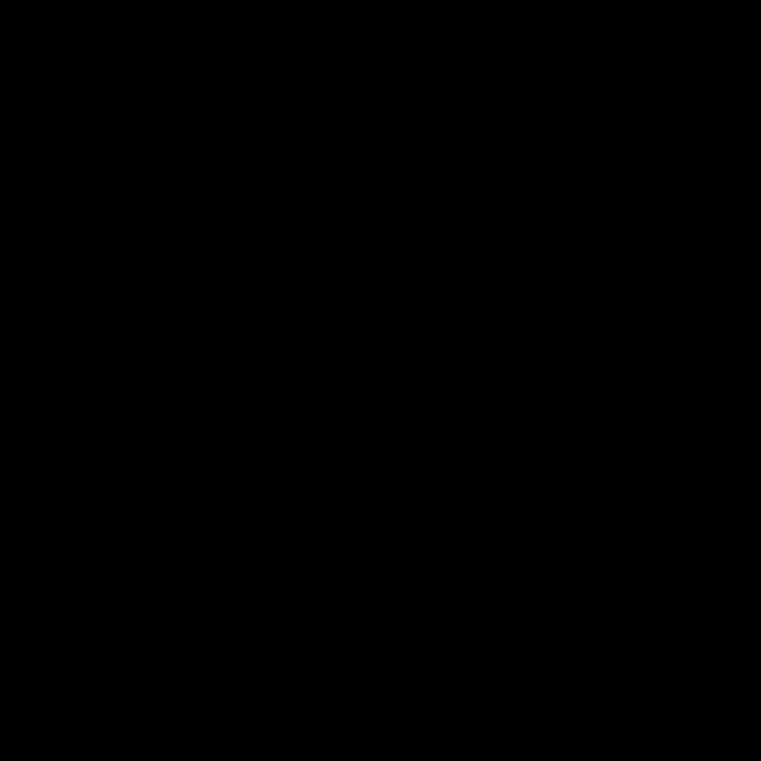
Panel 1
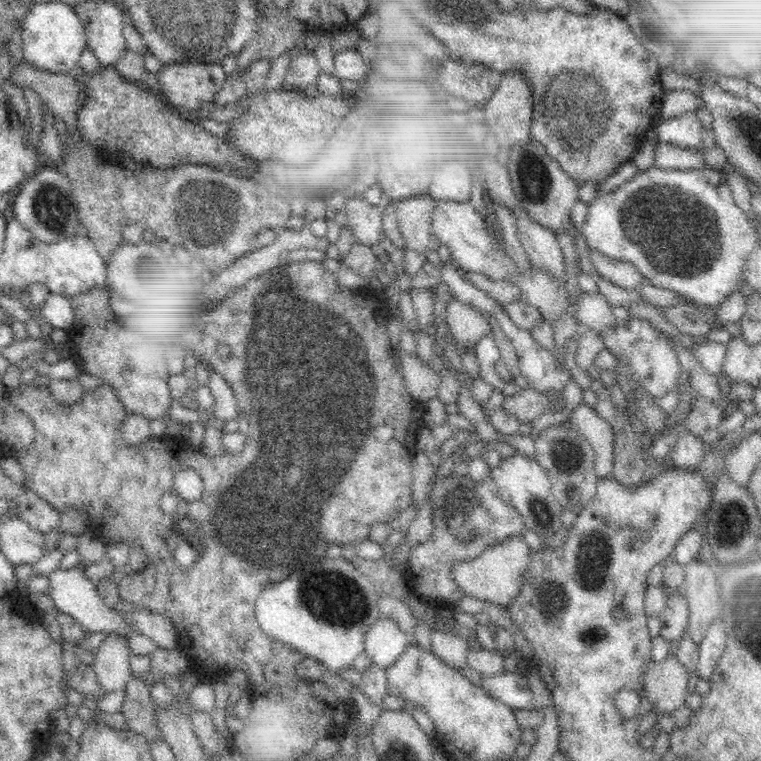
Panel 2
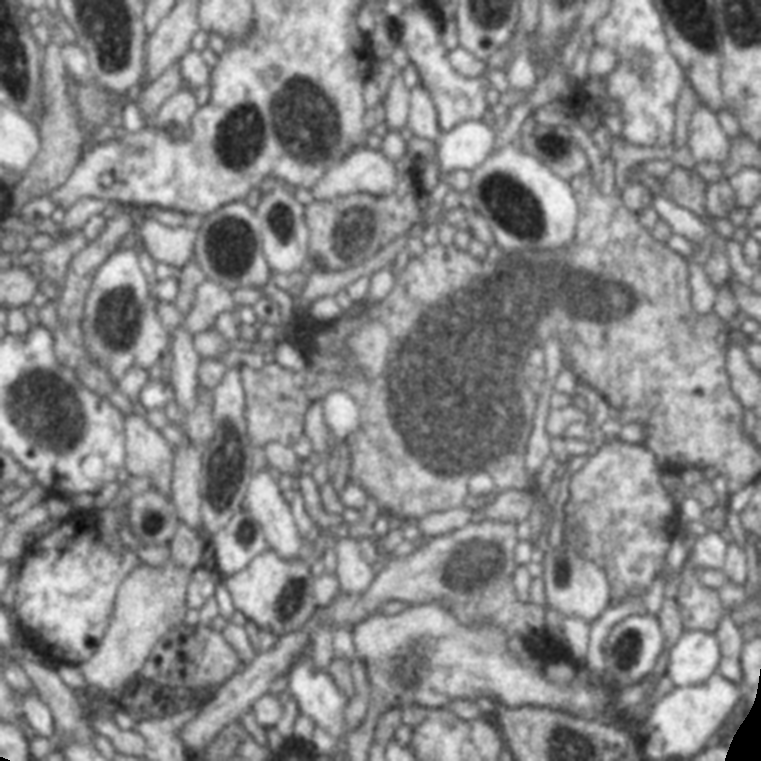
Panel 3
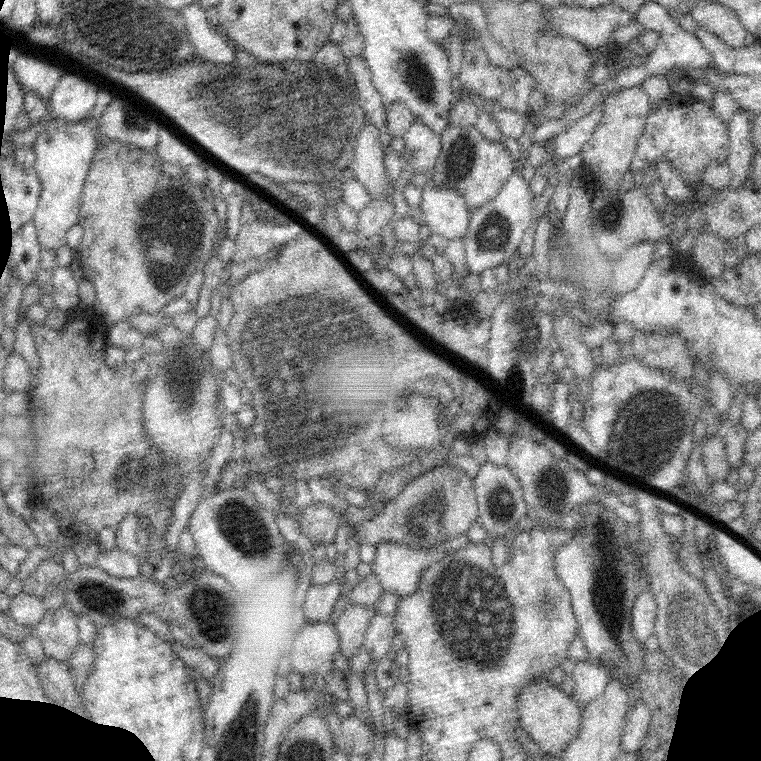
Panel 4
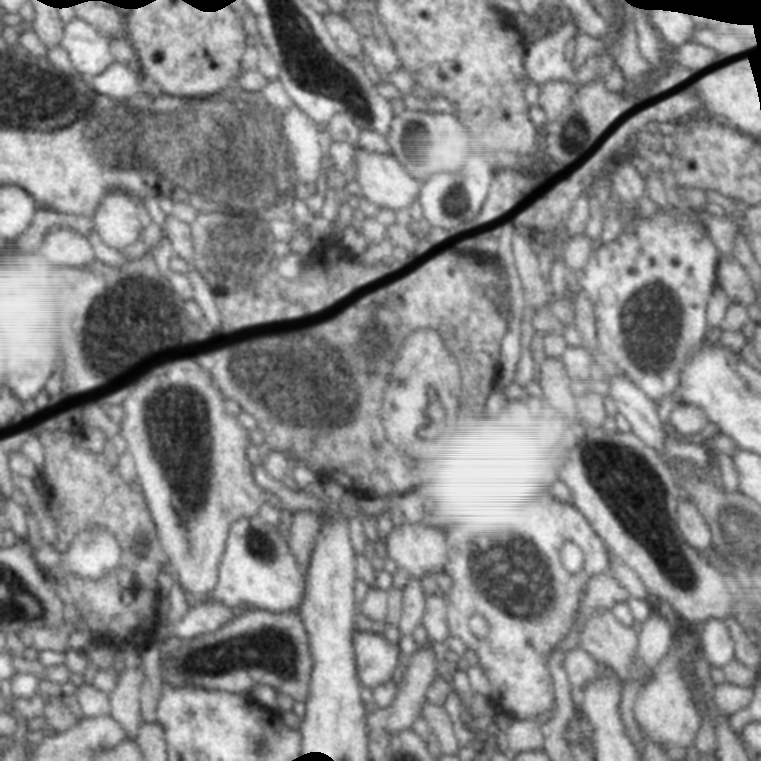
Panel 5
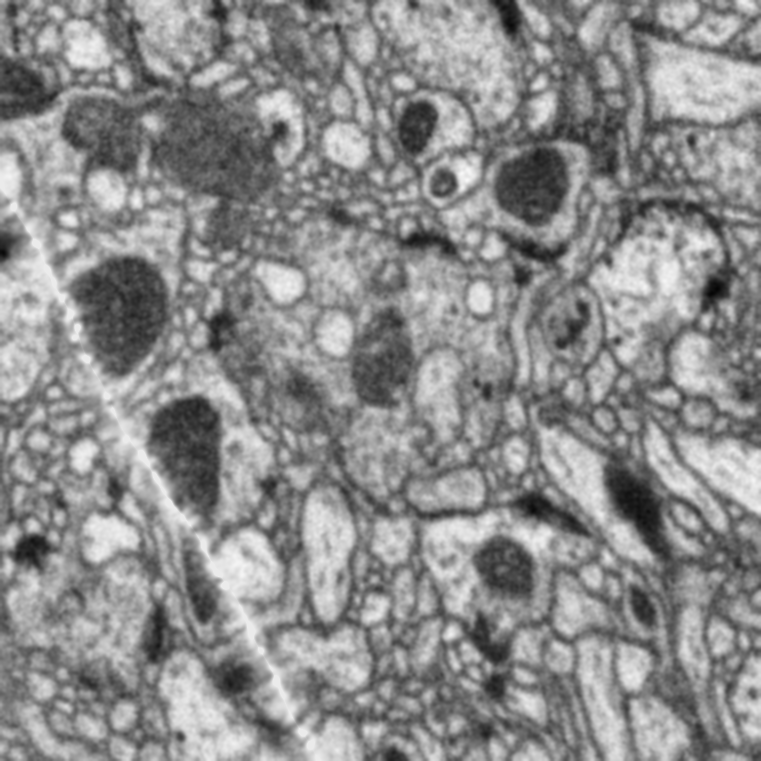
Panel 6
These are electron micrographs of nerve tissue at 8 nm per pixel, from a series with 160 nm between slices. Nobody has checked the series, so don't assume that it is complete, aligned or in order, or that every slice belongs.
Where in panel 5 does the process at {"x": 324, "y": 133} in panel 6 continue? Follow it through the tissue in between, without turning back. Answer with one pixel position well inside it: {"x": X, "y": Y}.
{"x": 380, "y": 178}

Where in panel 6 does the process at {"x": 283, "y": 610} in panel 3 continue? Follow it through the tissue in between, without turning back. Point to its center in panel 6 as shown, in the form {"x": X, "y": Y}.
{"x": 431, "y": 121}

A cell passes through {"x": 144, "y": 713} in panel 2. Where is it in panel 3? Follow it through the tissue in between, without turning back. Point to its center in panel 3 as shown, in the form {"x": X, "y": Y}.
{"x": 744, "y": 152}

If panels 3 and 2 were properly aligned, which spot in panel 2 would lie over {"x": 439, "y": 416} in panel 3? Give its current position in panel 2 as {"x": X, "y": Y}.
{"x": 313, "y": 367}

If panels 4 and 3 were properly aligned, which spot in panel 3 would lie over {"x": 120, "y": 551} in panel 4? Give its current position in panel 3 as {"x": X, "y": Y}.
{"x": 657, "y": 223}

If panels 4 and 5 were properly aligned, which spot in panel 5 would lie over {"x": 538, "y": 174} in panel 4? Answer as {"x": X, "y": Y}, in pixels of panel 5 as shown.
{"x": 484, "y": 140}

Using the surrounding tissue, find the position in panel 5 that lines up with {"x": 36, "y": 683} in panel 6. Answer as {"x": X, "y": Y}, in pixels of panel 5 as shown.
{"x": 30, "y": 669}

